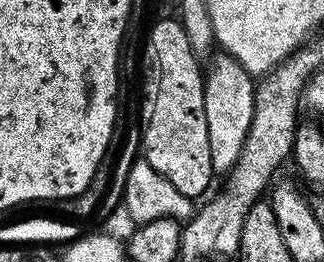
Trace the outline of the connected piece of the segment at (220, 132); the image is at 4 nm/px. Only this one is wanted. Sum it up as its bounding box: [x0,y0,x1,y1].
[203,50,256,177]

